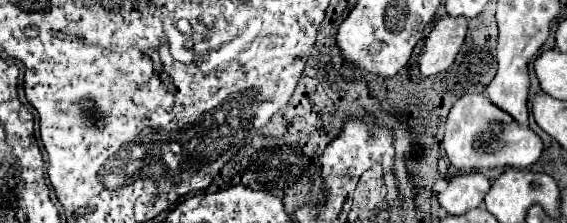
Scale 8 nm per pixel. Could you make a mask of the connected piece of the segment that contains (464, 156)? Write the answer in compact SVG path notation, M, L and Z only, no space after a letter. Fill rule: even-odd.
M471 93L459 97L451 107L445 123L443 147L453 167L457 167L461 173L471 173L495 167L525 169L541 157L543 141L529 127L519 127L511 115L491 105L485 95Z

